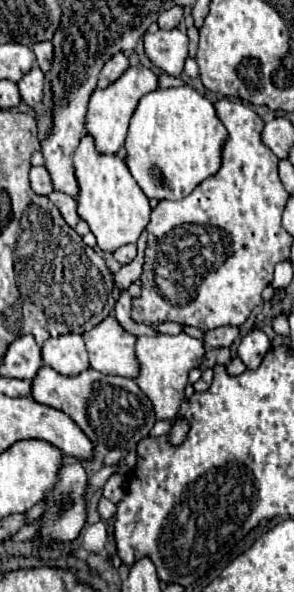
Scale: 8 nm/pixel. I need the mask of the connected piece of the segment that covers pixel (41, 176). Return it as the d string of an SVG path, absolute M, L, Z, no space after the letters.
M40 165L40 167L32 167L32 171L30 171L30 183L32 183L34 193L38 193L38 195L48 195L48 193L54 191L54 189L52 189L50 173L46 171L44 165Z

